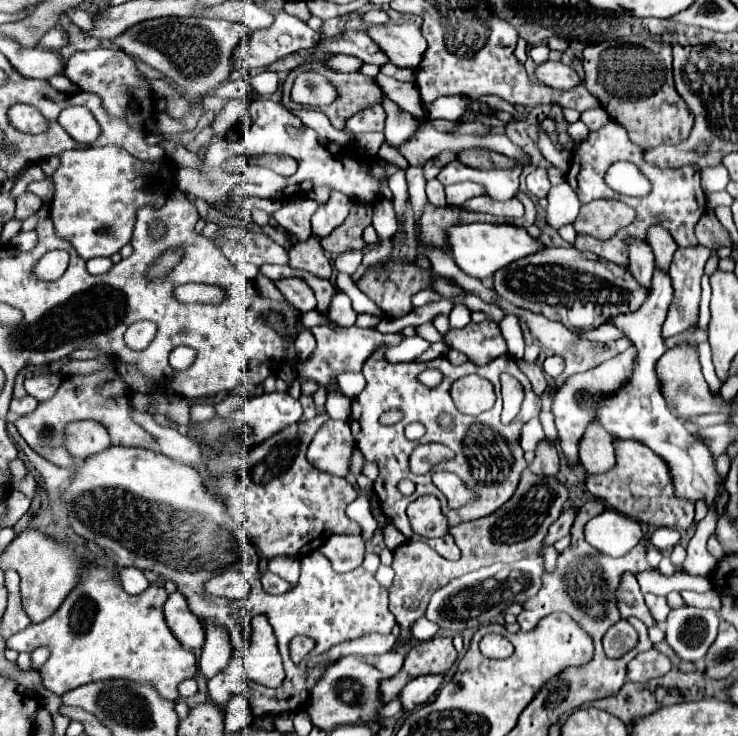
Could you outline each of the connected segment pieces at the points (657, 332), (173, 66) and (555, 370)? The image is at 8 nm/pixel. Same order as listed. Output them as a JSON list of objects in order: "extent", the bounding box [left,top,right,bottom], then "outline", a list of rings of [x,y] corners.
[{"extent":[597,266,719,504],"outline":[[[655,266],[649,300],[637,312],[621,314],[621,316],[609,320],[609,322],[617,324],[635,342],[638,352],[635,356],[631,384],[627,388],[619,390],[615,398],[607,398],[607,400],[599,402],[597,420],[607,432],[615,434],[617,438],[631,438],[631,440],[643,442],[655,454],[659,454],[671,468],[677,496],[683,496],[689,500],[705,498],[707,504],[713,504],[715,496],[717,496],[717,482],[719,482],[719,476],[715,470],[715,460],[709,454],[709,450],[703,444],[699,444],[693,438],[693,434],[687,432],[683,422],[667,408],[667,402],[663,400],[661,390],[659,390],[659,378],[655,374],[655,364],[659,360],[659,354],[663,354],[667,350],[661,340],[661,324],[665,322],[669,304],[671,304],[671,276]]]},{"extent":[113,18,247,96],"outline":[[[157,18],[147,20],[137,26],[127,28],[123,34],[113,38],[113,44],[125,54],[153,66],[179,86],[183,86],[191,96],[205,96],[227,80],[231,72],[231,58],[243,36],[247,36],[247,26],[229,20],[209,20],[209,18]]]},{"extent":[543,356,565,378],"outline":[[[547,356],[545,362],[543,362],[543,370],[545,370],[545,374],[549,374],[551,378],[557,378],[557,376],[563,372],[563,368],[565,368],[565,362],[563,362],[563,358],[559,358],[559,356]]]}]

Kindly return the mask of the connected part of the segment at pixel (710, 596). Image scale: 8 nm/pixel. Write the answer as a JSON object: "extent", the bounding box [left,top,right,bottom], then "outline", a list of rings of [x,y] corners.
{"extent":[681,589,721,610],"outline":[[[711,589],[706,593],[689,592],[689,590],[683,590],[681,592],[683,600],[687,606],[695,606],[698,608],[713,608],[719,610],[721,606],[721,600],[719,600],[719,594],[716,590]]]}

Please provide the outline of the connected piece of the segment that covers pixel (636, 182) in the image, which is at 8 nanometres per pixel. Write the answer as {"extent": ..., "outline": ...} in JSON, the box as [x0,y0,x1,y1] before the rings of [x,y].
{"extent":[605,162,651,196],"outline":[[[615,162],[609,168],[605,182],[615,192],[625,194],[625,196],[645,196],[645,194],[651,192],[651,184],[637,170],[637,166],[631,166],[631,162]]]}

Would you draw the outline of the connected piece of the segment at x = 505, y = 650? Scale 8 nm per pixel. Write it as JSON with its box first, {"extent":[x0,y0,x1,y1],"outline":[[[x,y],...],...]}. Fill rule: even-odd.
{"extent":[481,634,513,658],"outline":[[[487,634],[481,640],[481,652],[489,658],[509,658],[513,654],[513,646],[507,642],[507,638],[499,634]],[[489,650],[489,654],[487,654]]]}

